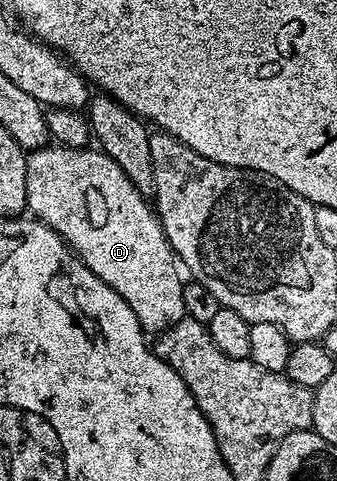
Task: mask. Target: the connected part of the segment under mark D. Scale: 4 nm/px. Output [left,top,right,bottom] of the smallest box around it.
[26,143,186,334]

